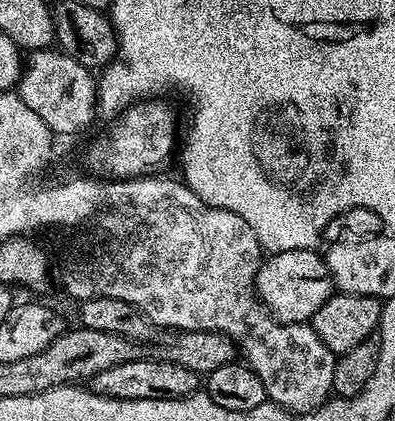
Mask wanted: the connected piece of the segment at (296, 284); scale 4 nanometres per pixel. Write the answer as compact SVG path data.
M290 249L269 254L256 274L256 293L280 323L308 323L334 294L334 280L316 249Z

